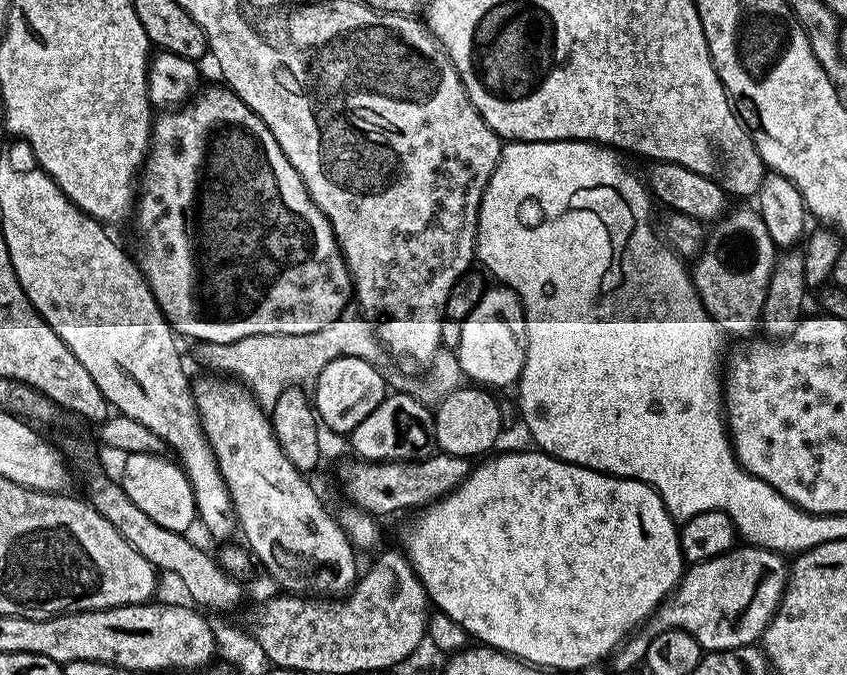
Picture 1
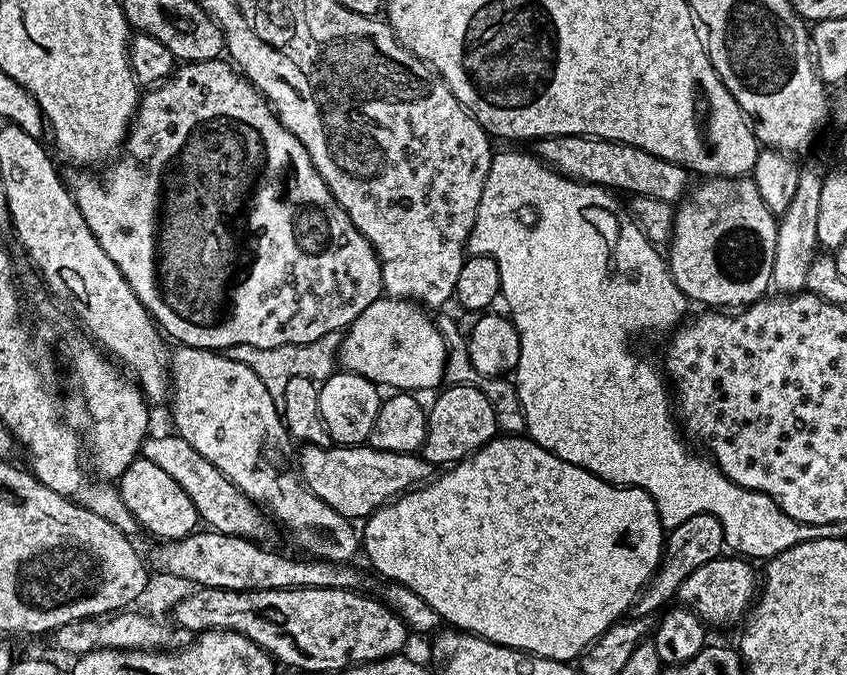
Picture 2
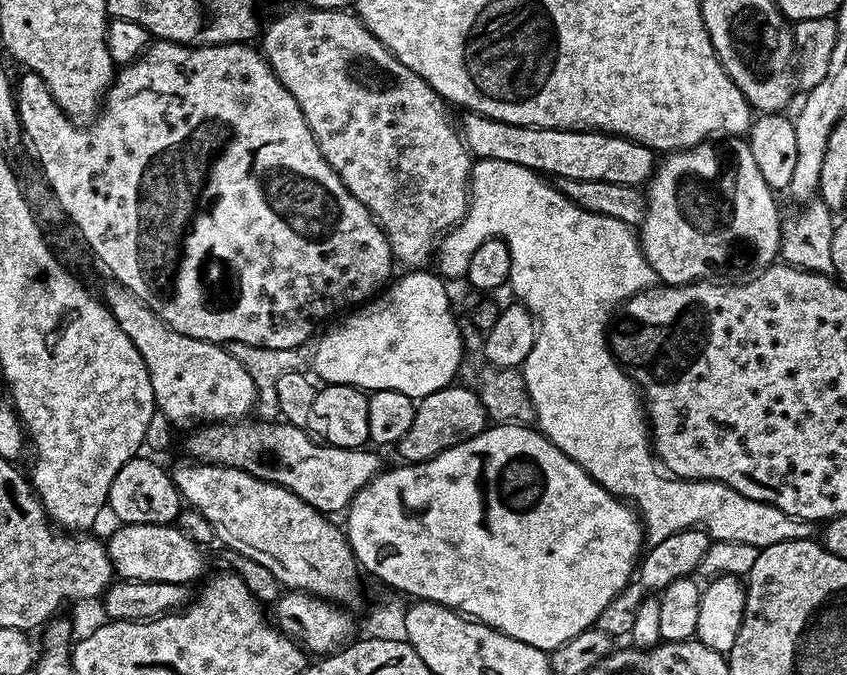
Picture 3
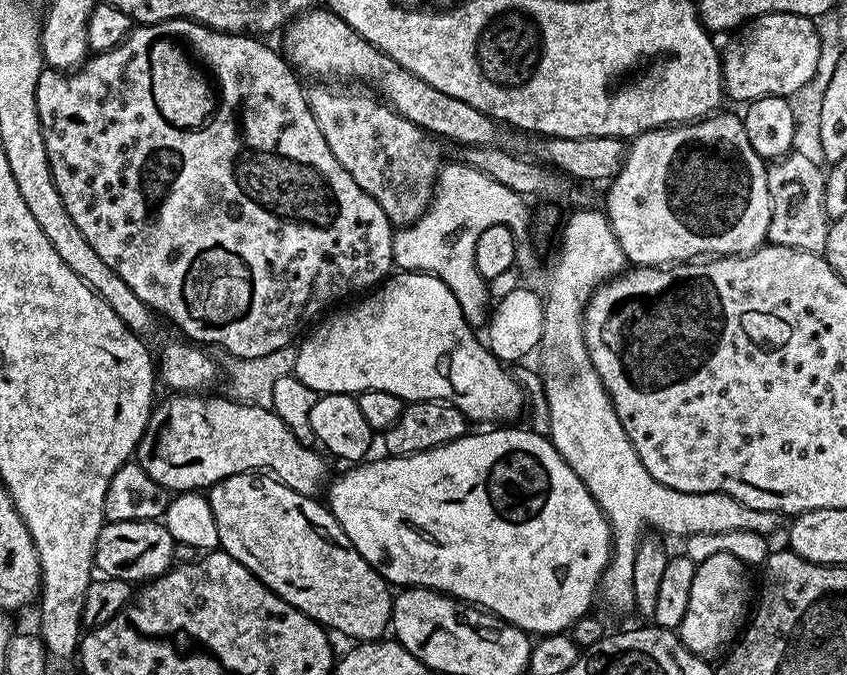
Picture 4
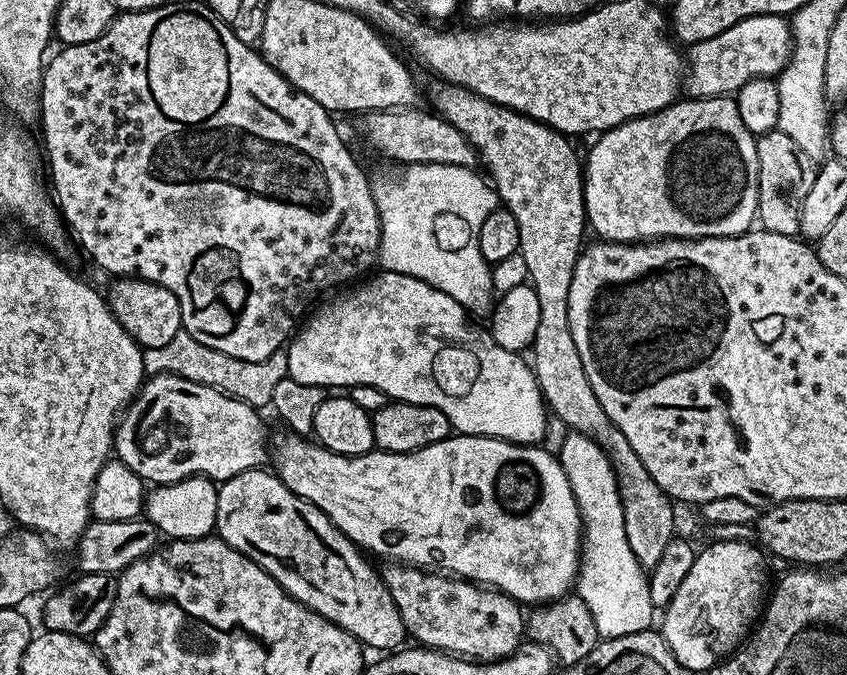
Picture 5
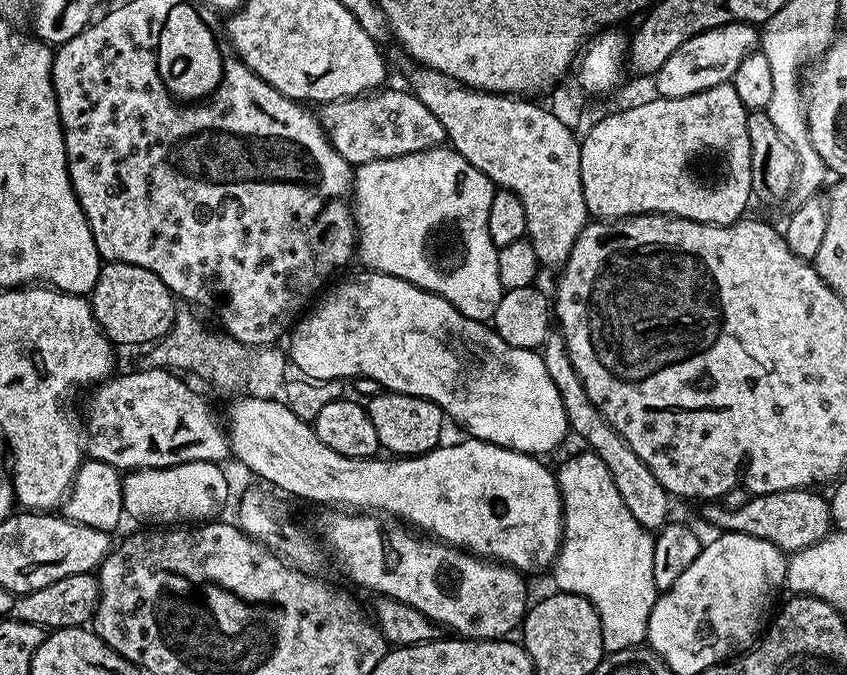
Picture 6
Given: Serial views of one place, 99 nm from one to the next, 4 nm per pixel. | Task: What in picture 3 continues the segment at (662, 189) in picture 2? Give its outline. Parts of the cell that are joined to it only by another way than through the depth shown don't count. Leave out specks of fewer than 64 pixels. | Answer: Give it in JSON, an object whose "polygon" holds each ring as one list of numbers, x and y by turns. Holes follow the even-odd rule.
{"polygon":[[465,111,458,120,458,131,464,137,473,157,494,162,514,162,514,166,526,166,531,172,539,172,548,178,570,178,582,182,618,182,622,186,640,186,651,180,658,163,658,156,647,144,639,144,627,136,614,136,607,130,581,130,579,128,535,128,514,126,510,122,498,122,477,112]]}

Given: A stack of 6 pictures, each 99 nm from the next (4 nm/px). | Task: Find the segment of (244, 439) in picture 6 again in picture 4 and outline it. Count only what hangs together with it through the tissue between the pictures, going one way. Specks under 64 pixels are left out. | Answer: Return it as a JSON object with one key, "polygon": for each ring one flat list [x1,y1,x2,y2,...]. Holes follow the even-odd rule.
{"polygon":[[496,426,493,432,476,432,458,438,449,444,443,444,437,448,430,450,422,450,415,452,409,456,389,456,385,455,384,460,372,460,357,463,349,472,344,472,340,477,333,479,326,488,326,507,334,514,334,518,342,526,342,530,346,530,346,538,350,538,350,542,354,546,354,550,358,550,358,554,362,558,366,558,366,562,370,562,370,566,374,570,378,570,378,574,383,580,387,580,392,586,407,586,409,588,432,588,436,592,445,592,451,596,453,600,462,600,465,604,475,604,476,607,484,609,485,612,492,612,498,618,502,618,506,622,510,622,514,626,518,626,523,632,535,634,537,637,552,636,555,632,567,633,574,625,578,623,584,616,589,615,592,599,597,599,598,589,601,587,601,580,604,571,608,566,608,561,612,559,612,528,608,524,608,519,604,517,604,511,598,506,598,502,594,502,594,498,590,494,590,490,586,490,586,486,582,482,582,478,578,478,578,474,574,470,570,470,570,466,562,458,562,454,558,454,558,450,552,444,551,439,547,436,539,436,528,426,523,428,512,428,516,426]]}

